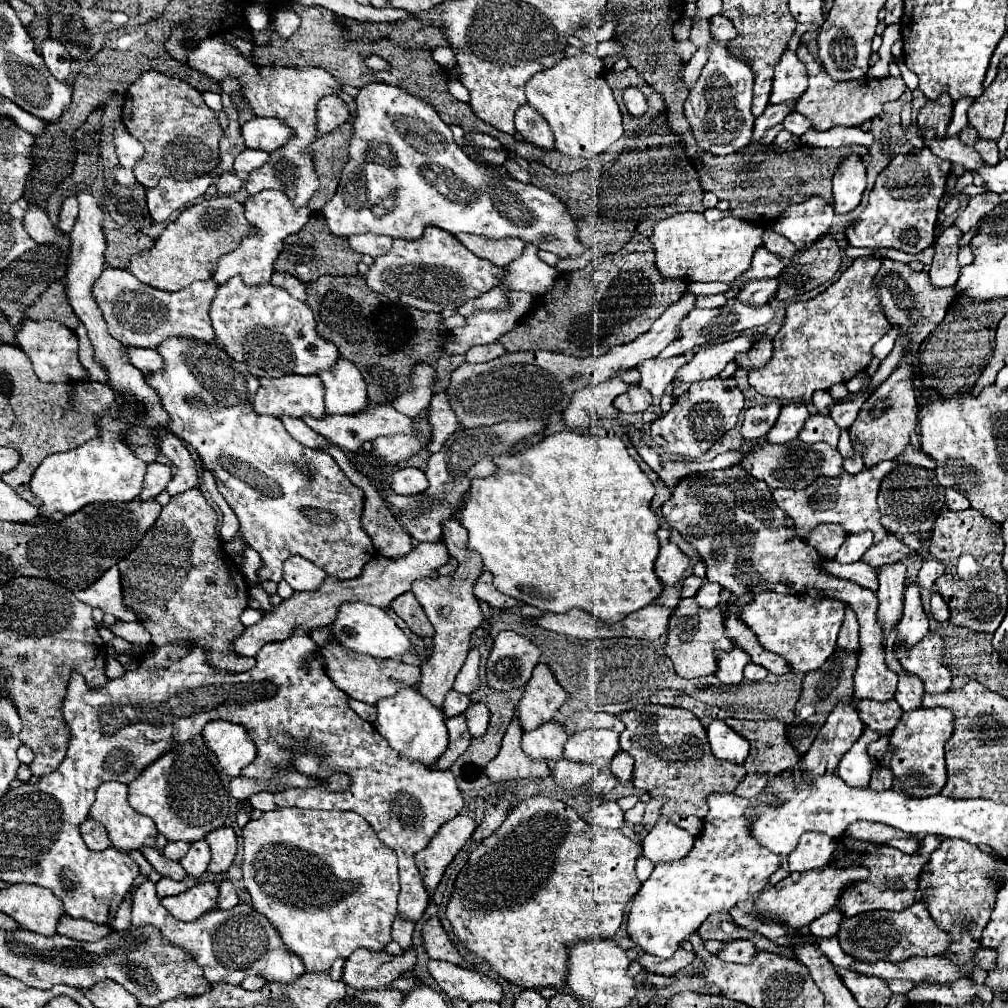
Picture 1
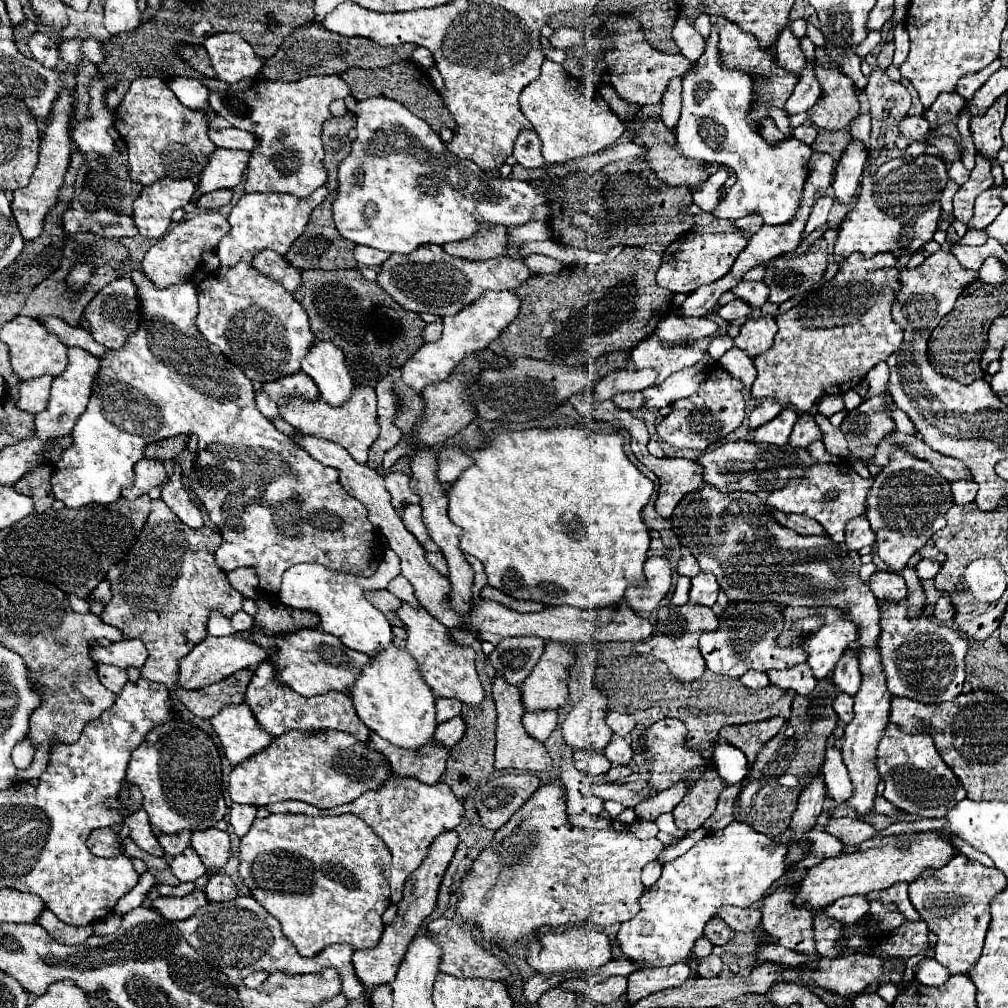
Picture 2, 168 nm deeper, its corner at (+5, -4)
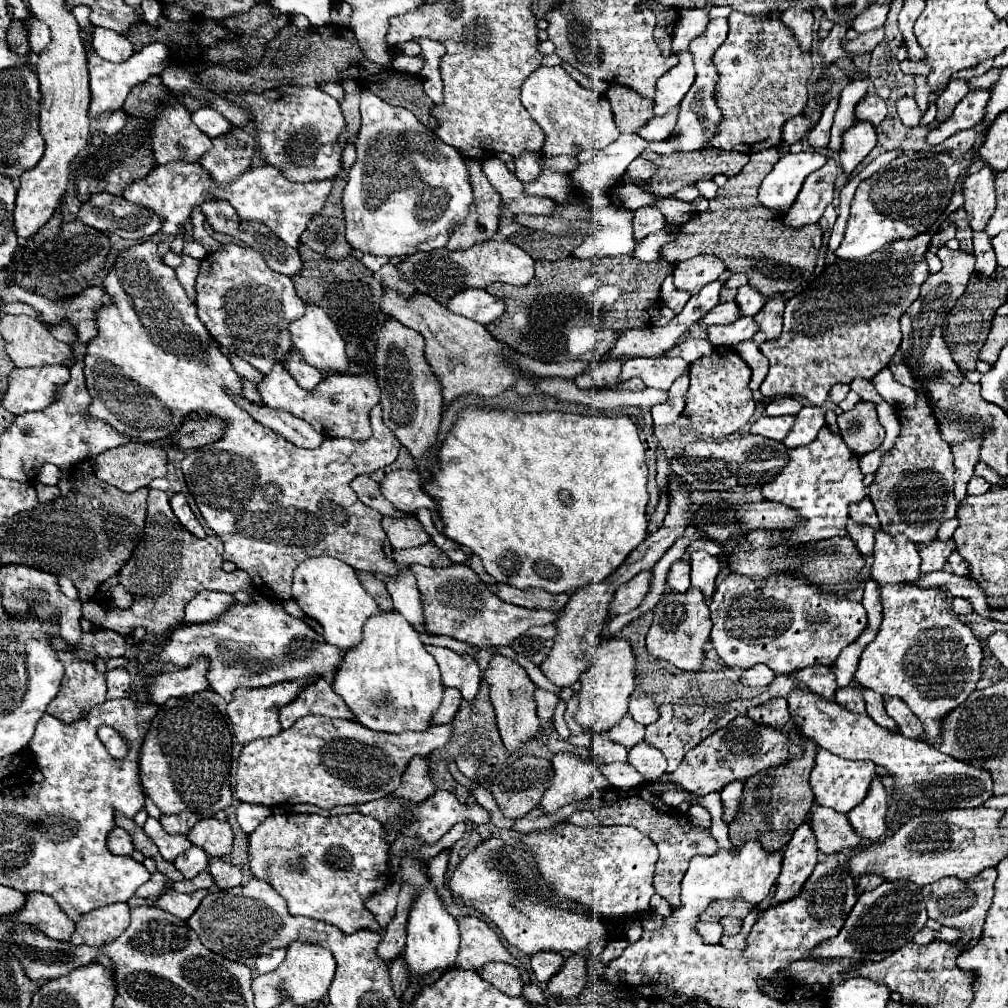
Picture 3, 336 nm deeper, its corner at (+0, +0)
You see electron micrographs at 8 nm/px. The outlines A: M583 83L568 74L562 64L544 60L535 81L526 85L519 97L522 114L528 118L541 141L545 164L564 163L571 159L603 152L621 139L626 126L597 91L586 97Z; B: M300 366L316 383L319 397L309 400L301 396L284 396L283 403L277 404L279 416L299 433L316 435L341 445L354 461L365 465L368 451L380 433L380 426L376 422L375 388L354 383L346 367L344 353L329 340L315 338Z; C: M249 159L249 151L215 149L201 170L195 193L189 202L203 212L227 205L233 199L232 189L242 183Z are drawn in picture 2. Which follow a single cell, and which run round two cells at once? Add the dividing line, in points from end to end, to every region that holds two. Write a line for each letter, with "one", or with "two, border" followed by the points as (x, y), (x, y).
A: one
B: two, border (355, 384), (347, 400), (337, 406), (333, 406), (319, 397)
C: two, border (231, 190), (229, 188), (222, 188), (206, 192), (196, 204)

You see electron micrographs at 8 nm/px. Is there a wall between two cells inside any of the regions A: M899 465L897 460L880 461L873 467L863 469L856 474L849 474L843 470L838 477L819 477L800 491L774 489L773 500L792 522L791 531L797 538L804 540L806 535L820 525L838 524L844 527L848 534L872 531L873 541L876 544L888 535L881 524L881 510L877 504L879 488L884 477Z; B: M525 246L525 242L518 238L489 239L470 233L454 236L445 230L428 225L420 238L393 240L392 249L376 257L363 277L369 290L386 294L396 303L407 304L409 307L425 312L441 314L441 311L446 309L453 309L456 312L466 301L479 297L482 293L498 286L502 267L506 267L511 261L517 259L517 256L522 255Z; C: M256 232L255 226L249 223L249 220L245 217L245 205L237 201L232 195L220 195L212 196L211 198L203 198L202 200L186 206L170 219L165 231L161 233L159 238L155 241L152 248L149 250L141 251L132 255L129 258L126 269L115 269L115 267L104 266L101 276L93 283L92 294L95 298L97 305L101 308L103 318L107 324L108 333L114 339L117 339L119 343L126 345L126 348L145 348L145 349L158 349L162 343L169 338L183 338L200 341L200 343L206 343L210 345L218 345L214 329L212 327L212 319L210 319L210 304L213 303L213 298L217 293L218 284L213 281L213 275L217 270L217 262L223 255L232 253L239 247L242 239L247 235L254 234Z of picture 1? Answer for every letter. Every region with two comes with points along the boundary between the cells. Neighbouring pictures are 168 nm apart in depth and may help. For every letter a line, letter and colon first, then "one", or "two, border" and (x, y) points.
A: one
B: two, border (455, 238), (458, 238), (473, 253), (497, 264), (501, 268)
C: two, border (125, 269), (132, 272), (142, 282), (169, 292), (179, 290), (194, 280), (212, 278)

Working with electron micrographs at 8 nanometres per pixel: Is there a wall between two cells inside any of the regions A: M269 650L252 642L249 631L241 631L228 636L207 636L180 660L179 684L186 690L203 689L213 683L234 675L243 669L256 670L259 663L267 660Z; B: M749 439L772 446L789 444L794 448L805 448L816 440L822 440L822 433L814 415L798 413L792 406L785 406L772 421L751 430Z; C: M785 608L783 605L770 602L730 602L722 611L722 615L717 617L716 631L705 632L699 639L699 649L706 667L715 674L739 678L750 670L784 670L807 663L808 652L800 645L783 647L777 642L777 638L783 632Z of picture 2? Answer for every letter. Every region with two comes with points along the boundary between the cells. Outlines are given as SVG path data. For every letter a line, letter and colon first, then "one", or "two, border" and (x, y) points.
A: one
B: two, border (798, 413), (791, 428), (788, 443)
C: one

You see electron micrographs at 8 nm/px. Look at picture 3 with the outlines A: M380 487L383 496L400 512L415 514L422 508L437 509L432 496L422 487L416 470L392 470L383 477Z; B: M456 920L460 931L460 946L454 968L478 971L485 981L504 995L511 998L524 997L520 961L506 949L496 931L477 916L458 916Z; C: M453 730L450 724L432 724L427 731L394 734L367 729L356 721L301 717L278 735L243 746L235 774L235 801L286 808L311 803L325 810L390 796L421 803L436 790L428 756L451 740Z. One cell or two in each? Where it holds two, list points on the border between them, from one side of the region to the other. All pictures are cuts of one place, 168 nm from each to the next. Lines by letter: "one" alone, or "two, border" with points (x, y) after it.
A: one
B: two, border (519, 967), (515, 964), (491, 961), (477, 970)
C: two, border (427, 756), (415, 754), (408, 761), (392, 795)

